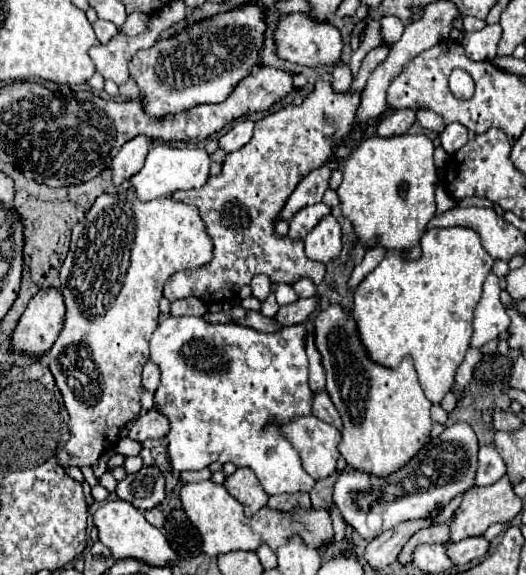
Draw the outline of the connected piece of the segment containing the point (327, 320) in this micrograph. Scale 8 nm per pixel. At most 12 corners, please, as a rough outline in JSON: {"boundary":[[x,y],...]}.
{"boundary":[[340,305],[314,319],[340,455],[398,471],[430,441],[432,403],[406,355],[372,361]]}

